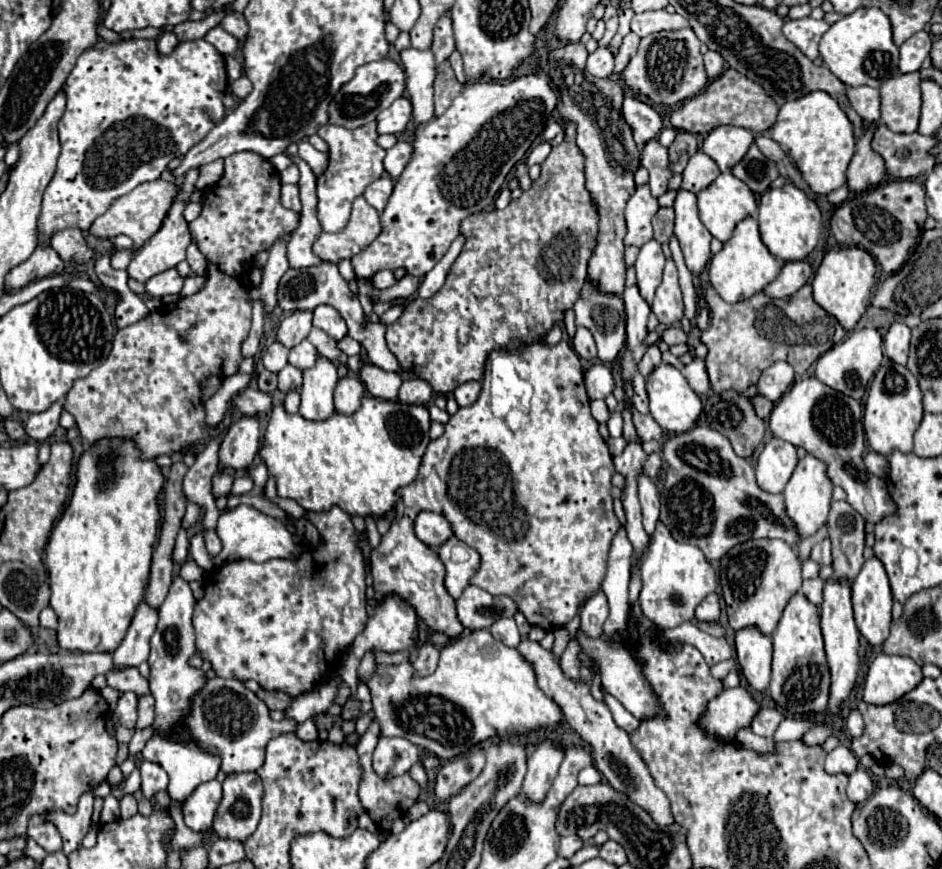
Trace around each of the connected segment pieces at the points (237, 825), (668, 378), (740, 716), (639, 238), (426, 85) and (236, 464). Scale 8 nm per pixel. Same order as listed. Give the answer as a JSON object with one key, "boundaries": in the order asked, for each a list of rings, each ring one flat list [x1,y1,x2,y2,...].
{"boundaries":[[[255,772,229,774,223,782,223,800,221,800,215,820,213,820,215,834,219,838,235,838,239,842,245,842,259,824,261,798,263,798,263,786,261,786,261,778]],[[661,362,649,374,649,378,645,382,645,388,647,388,647,396,649,396,649,412,663,430,681,434,681,432,689,430,697,422,697,418,699,418,699,414,703,410,703,404,701,404,699,396,687,384,687,378,675,366]],[[743,688,723,690,717,698,707,702,705,714,701,716,701,728,709,730,713,738,733,740,739,728,747,728,757,714,759,704]],[[639,186,625,208,625,220,627,220,627,236,625,246,643,246,653,238,651,230,651,218,657,214,659,204,651,196,649,186]],[[405,48,401,54,401,66,407,76,407,92,413,104,413,124,429,122,433,118,433,80,435,58,431,48,417,50]],[[257,416,237,418,223,436,219,448,221,466,231,466,235,470,247,468,259,450,259,420]]]}

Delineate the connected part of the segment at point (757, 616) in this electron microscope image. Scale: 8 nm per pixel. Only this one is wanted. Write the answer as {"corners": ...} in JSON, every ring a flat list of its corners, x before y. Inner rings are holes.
{"corners":[[769,538,749,540,737,544,721,558,721,588,733,630,755,626,761,634,771,636,789,598,801,588,801,564,787,542]]}

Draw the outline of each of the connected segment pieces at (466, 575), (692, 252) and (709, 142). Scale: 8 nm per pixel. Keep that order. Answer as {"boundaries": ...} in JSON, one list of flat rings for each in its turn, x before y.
{"boundaries":[[[455,536,445,540,437,548,437,554,445,566,445,588,457,600,479,568,479,554]],[[679,190,673,208,675,208,675,236,681,244,685,264,693,274,699,274,711,258,709,242,713,236,699,220,697,198,693,192]],[[719,126,705,136,701,150,717,162,721,172,729,172,745,156,745,150,749,150,751,144,751,130,737,126]]]}

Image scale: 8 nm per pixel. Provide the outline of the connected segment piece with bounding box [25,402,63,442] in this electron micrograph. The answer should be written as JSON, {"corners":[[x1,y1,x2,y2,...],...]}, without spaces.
{"corners":[[55,402,49,410,39,412,39,414,31,414,27,418,27,422,25,422,27,434,33,440,37,440,37,442,45,442,55,432,55,428,59,426,61,412,63,412,63,404,61,402]]}

